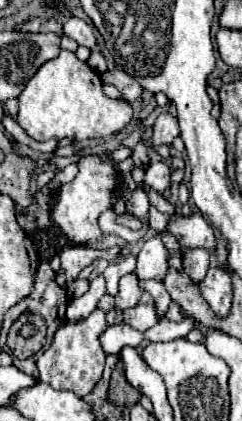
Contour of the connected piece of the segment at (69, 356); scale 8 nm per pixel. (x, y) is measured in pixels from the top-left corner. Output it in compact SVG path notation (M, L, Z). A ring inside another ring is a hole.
M95 310L87 320L71 326L65 324L55 332L53 344L37 358L37 370L39 370L39 380L51 384L55 390L69 390L75 392L77 396L89 394L95 384L99 382L105 366L105 352L99 342L99 334L107 328L105 322L105 312Z

